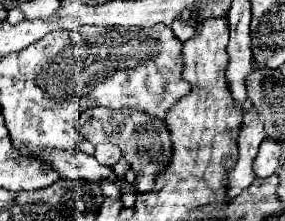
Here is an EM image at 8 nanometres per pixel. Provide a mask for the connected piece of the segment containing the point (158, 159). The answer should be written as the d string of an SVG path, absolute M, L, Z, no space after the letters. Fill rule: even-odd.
M89 108L79 116L79 134L91 144L111 142L117 144L123 158L129 160L131 168L137 174L137 192L145 192L153 186L161 168L167 166L171 156L171 138L167 128L161 122L151 122L145 112L139 110L109 110L109 108Z

